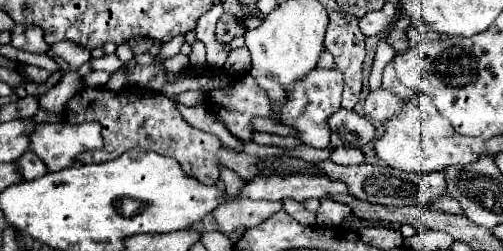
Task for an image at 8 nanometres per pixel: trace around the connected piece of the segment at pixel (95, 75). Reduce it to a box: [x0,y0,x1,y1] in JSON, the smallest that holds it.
[82,71,110,87]

